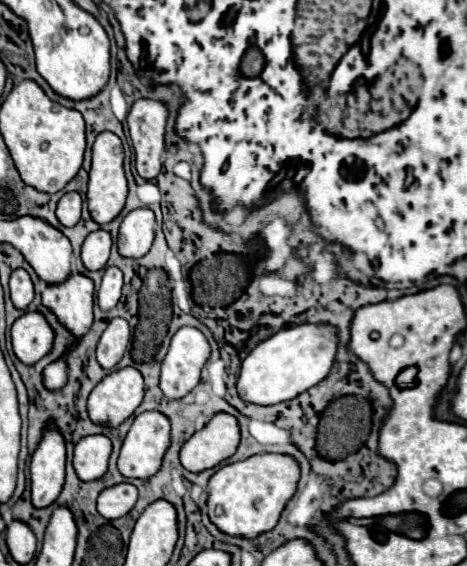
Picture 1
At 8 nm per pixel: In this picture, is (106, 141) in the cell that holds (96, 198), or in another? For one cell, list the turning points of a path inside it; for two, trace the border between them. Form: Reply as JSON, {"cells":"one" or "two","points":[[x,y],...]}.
{"cells":"one","points":[[100,170]]}

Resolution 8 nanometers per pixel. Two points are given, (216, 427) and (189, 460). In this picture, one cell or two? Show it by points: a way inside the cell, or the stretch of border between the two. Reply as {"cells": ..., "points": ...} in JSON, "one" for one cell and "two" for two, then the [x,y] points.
{"cells":"one","points":[[204,453]]}

